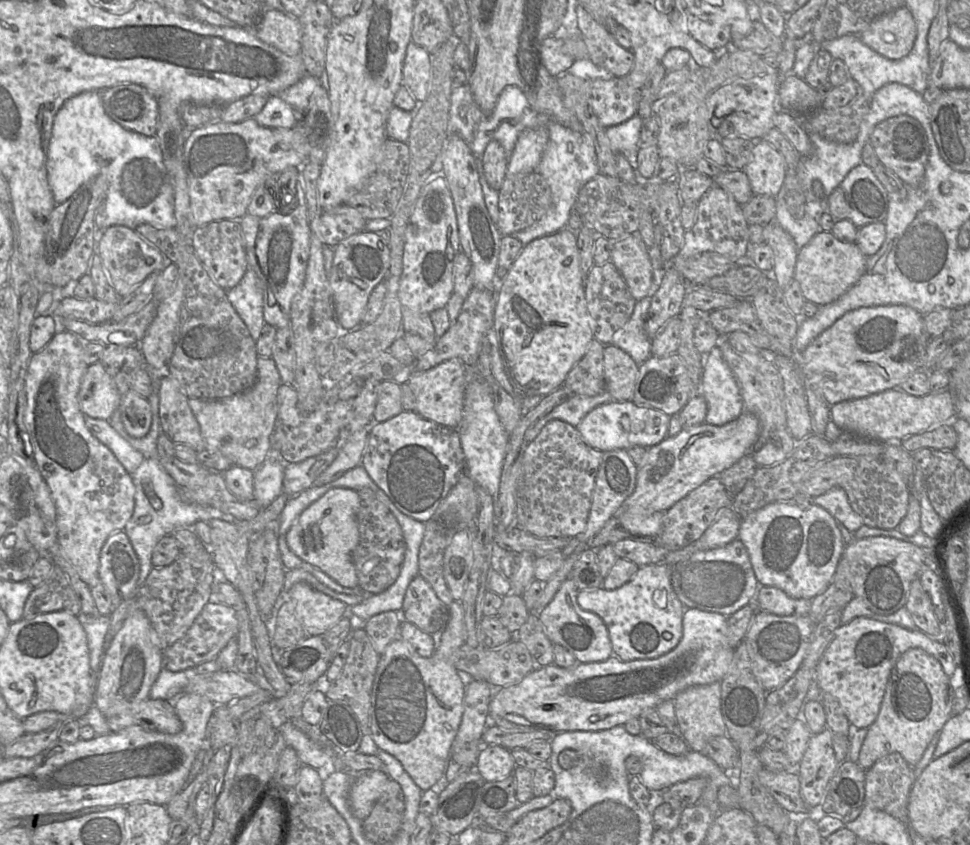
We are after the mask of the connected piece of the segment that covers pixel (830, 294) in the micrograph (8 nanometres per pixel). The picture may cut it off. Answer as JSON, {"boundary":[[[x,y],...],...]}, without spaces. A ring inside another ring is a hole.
{"boundary":[[[831,232],[817,233],[803,248],[798,251],[794,272],[806,301],[819,306],[827,305],[842,296],[863,275],[867,257],[854,243],[843,243]]]}

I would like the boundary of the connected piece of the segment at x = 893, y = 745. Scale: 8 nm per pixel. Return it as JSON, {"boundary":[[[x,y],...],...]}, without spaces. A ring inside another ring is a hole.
{"boundary":[[[911,648],[896,661],[881,703],[876,720],[868,727],[858,758],[858,764],[864,770],[869,769],[878,759],[893,753],[899,753],[909,765],[914,767],[922,758],[933,737],[941,731],[951,716],[954,697],[951,677],[946,675],[940,662],[920,648]]]}

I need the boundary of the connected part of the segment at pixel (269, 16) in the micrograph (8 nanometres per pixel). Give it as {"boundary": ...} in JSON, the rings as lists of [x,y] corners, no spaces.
{"boundary":[[[266,9],[253,28],[263,42],[274,46],[289,56],[301,51],[301,30],[298,18],[283,10]]]}

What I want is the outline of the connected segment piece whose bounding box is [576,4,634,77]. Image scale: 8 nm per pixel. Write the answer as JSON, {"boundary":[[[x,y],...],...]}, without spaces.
{"boundary":[[[581,4],[577,5],[576,13],[578,28],[585,42],[590,61],[615,77],[627,76],[634,64],[633,52],[620,46],[610,31],[603,24],[596,21]]]}

